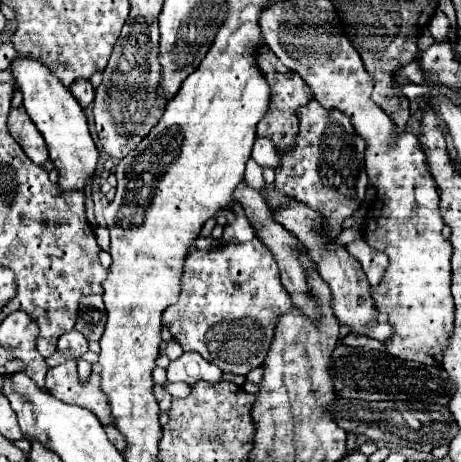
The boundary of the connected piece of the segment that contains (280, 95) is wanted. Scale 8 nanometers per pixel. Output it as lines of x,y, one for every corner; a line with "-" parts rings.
261,43
259,49
259,69
265,71
267,81
271,85
271,103
269,103
269,113
259,121
257,125
257,137
269,137
273,139
275,147
279,151
287,151
287,147
291,147
291,143
295,141
295,131
297,131
297,119
295,119
295,111
307,103
307,99
311,99
311,89
303,83
303,79
287,69
283,63
279,63
279,59
271,53
271,49
267,49
265,43

